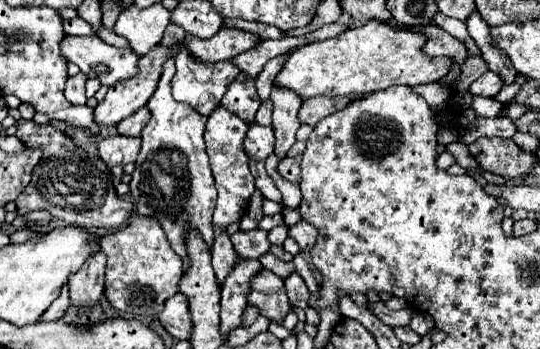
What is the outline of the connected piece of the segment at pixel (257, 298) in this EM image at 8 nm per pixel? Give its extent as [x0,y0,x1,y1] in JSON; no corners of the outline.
[247,269,291,323]

